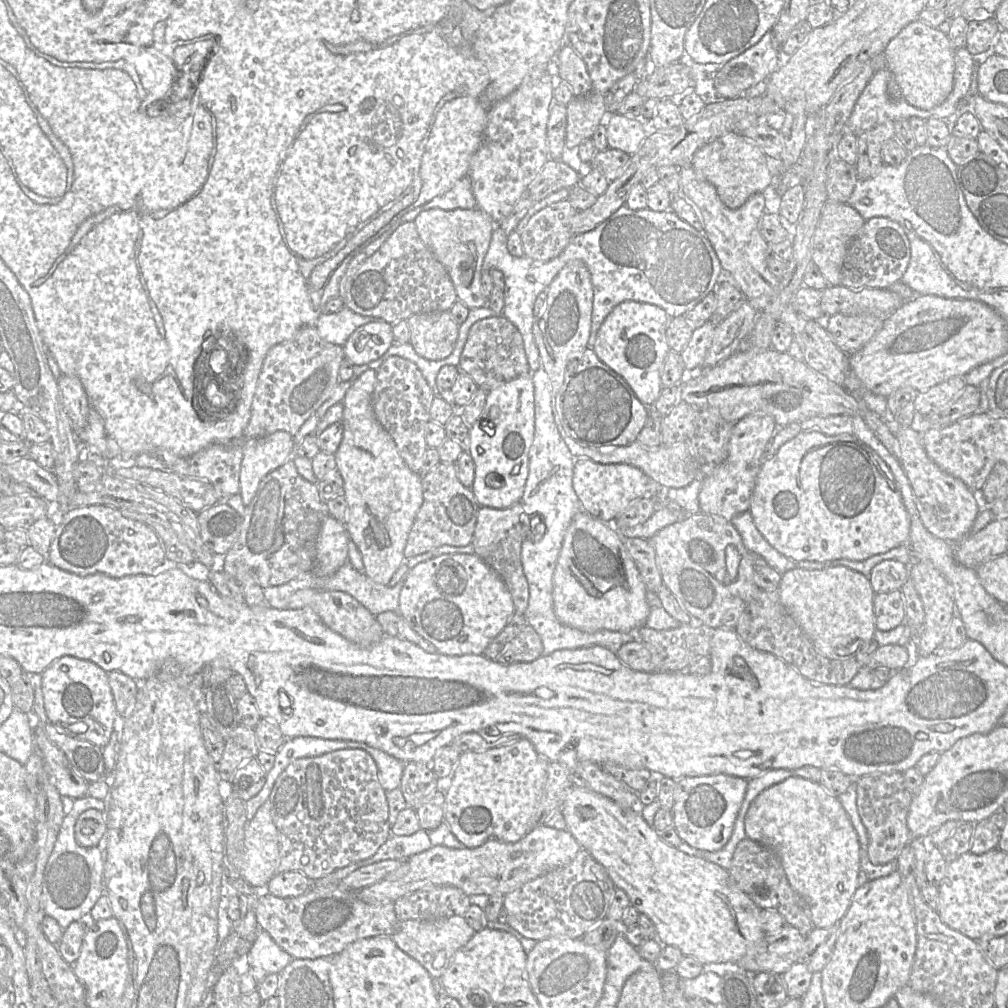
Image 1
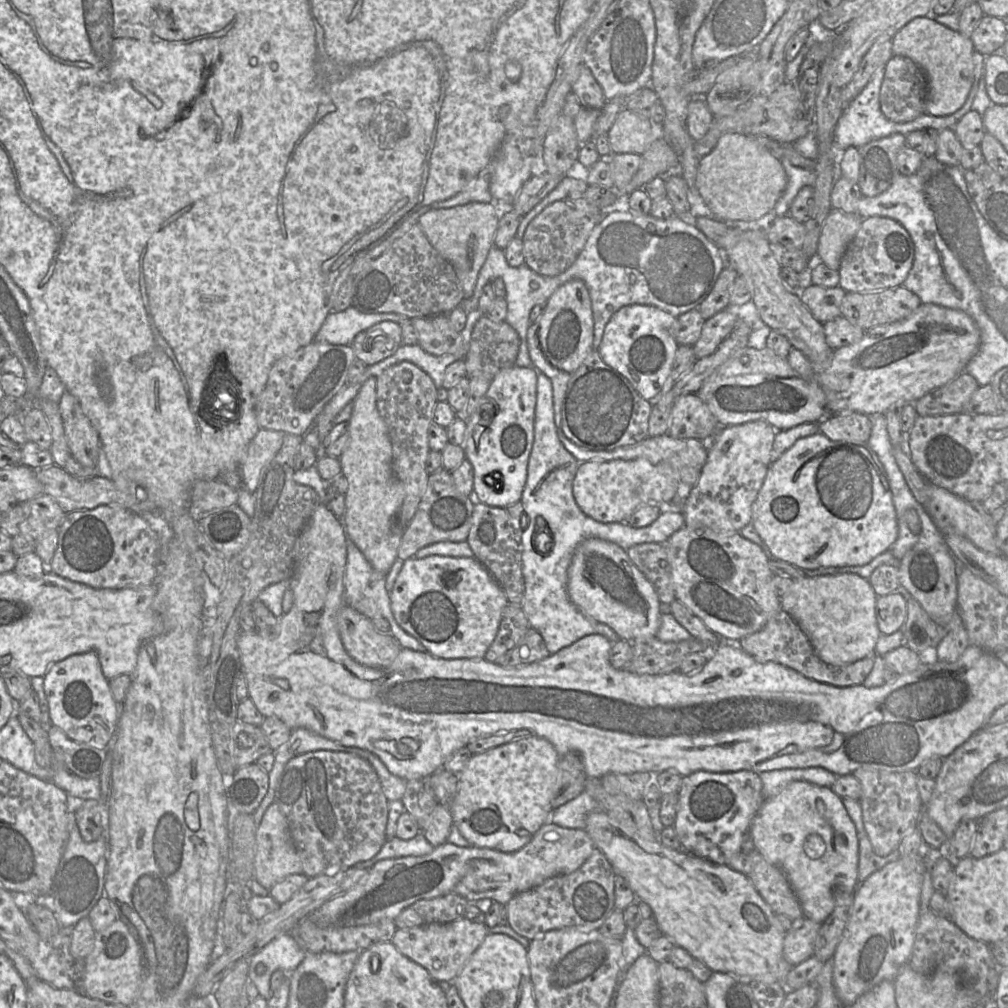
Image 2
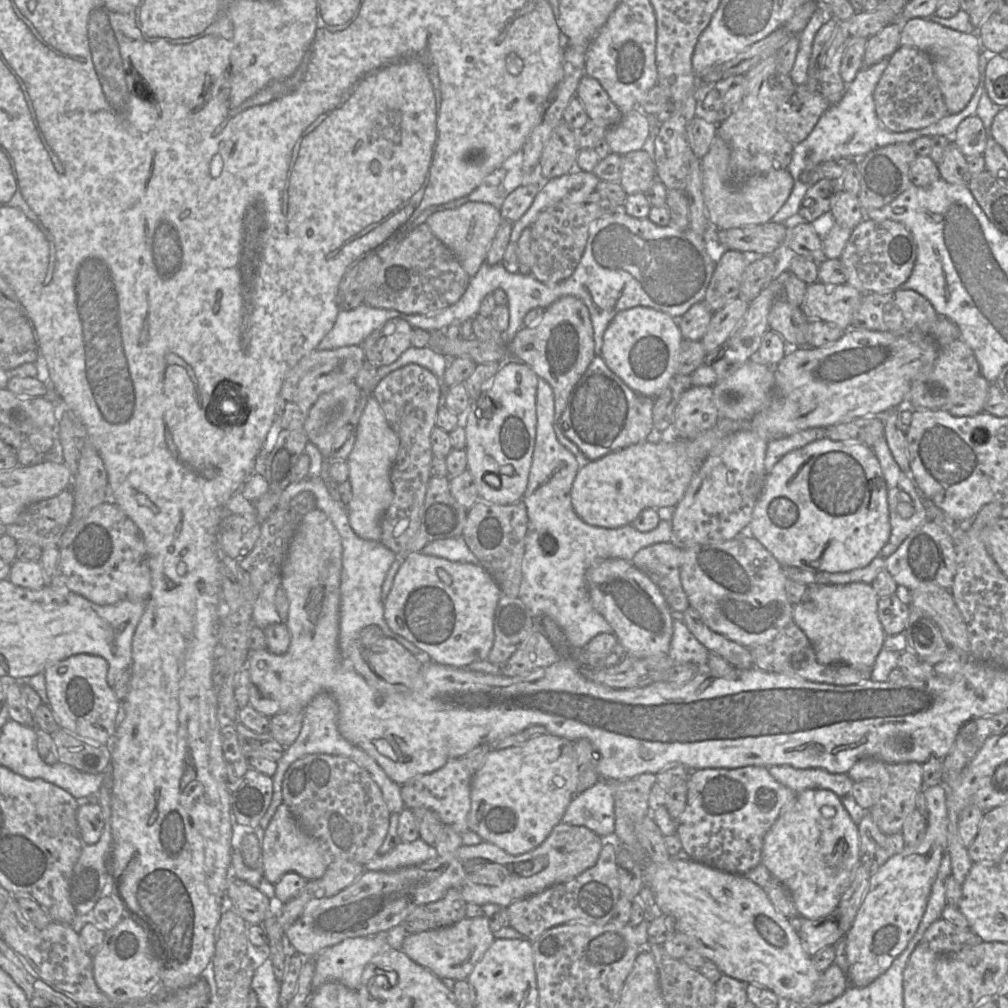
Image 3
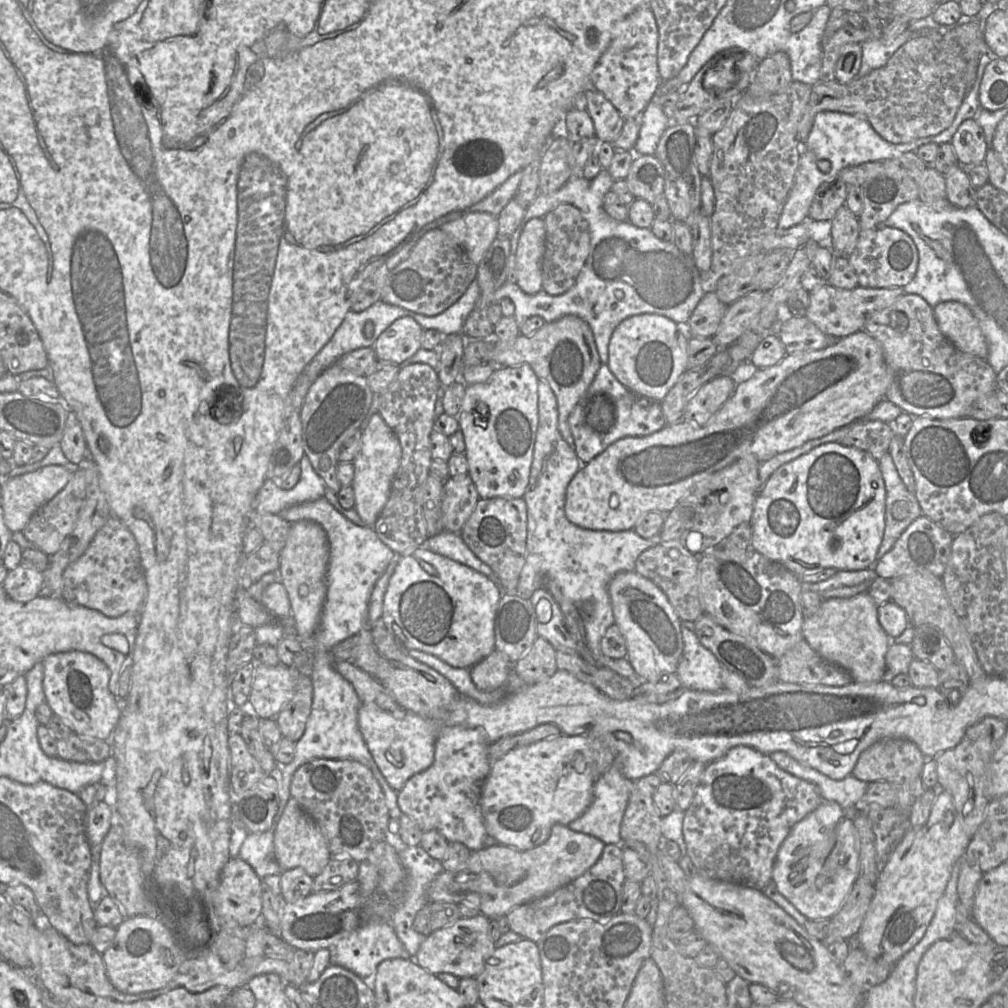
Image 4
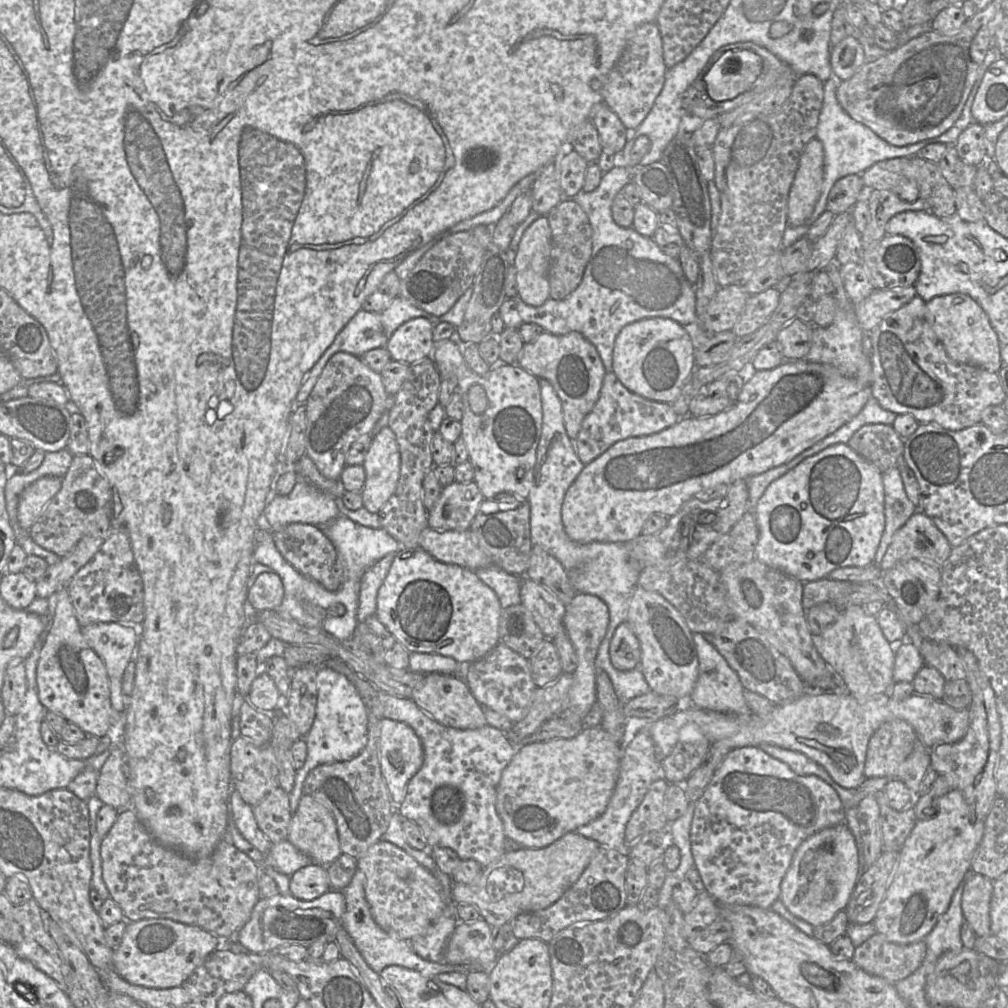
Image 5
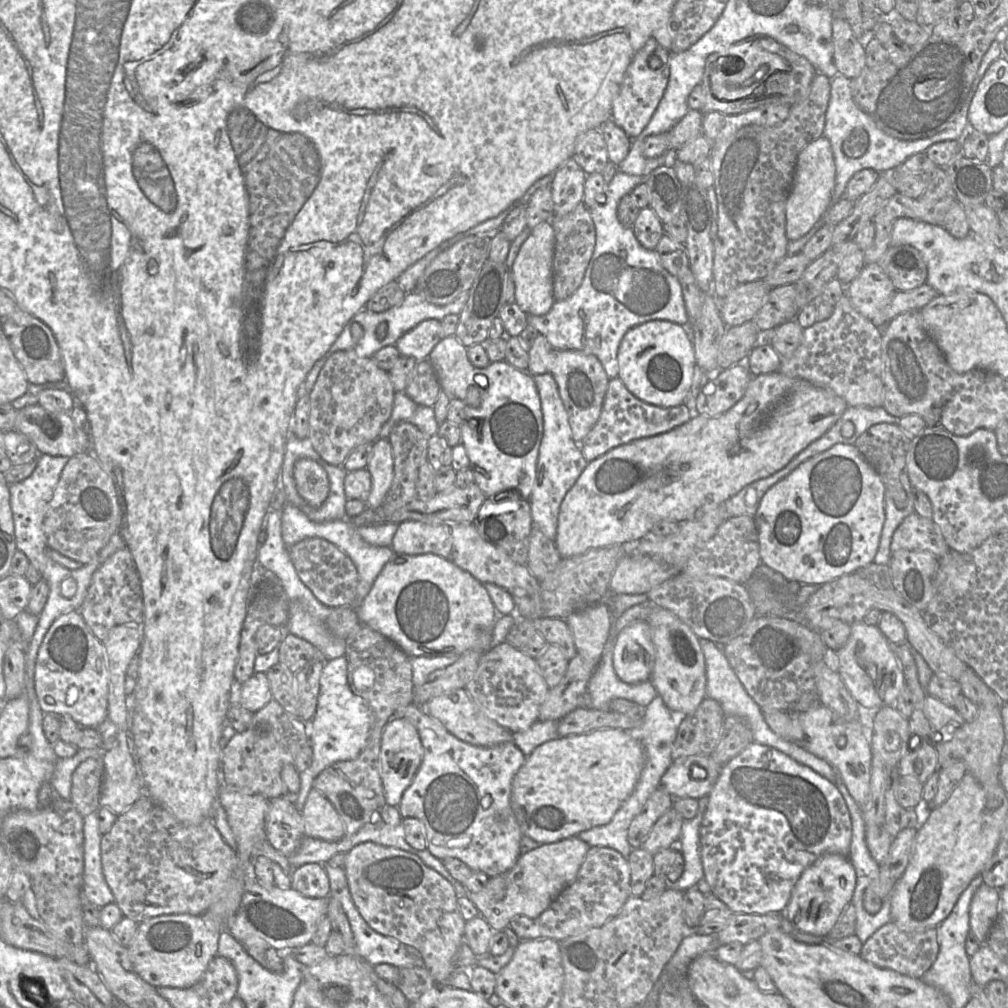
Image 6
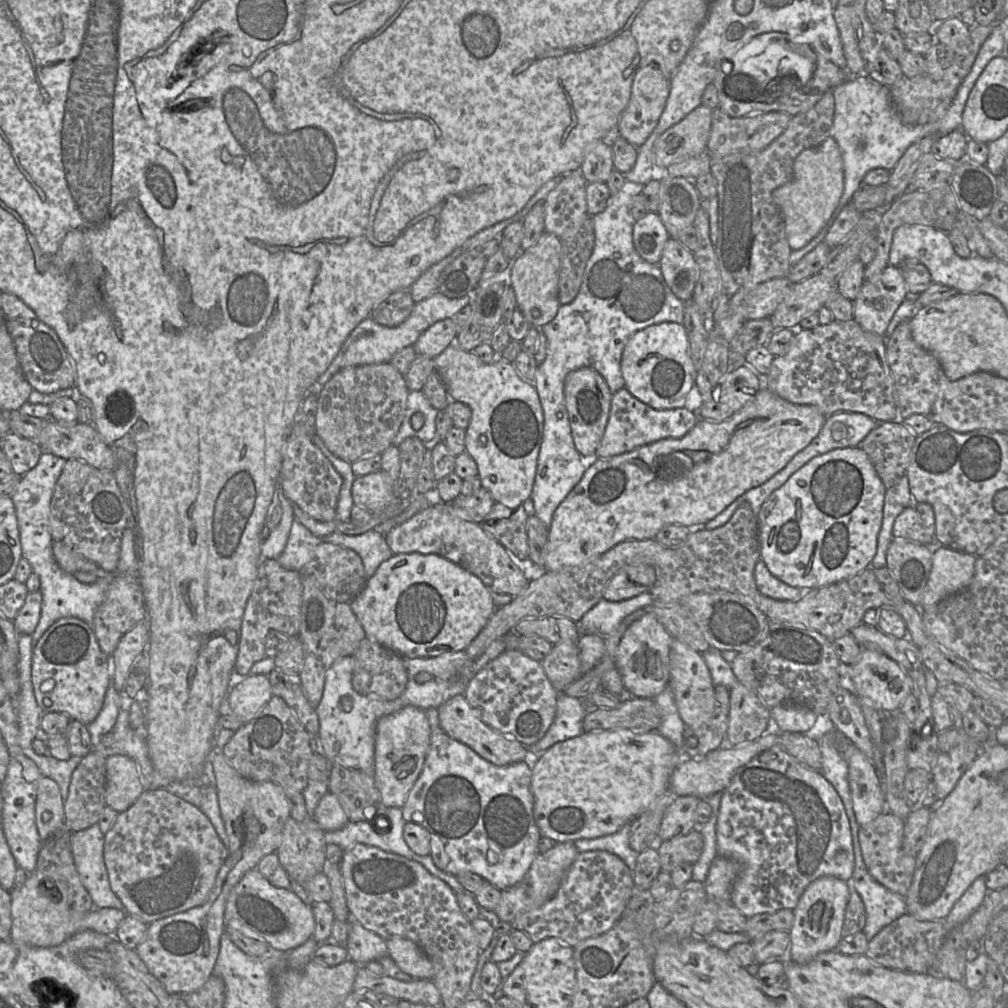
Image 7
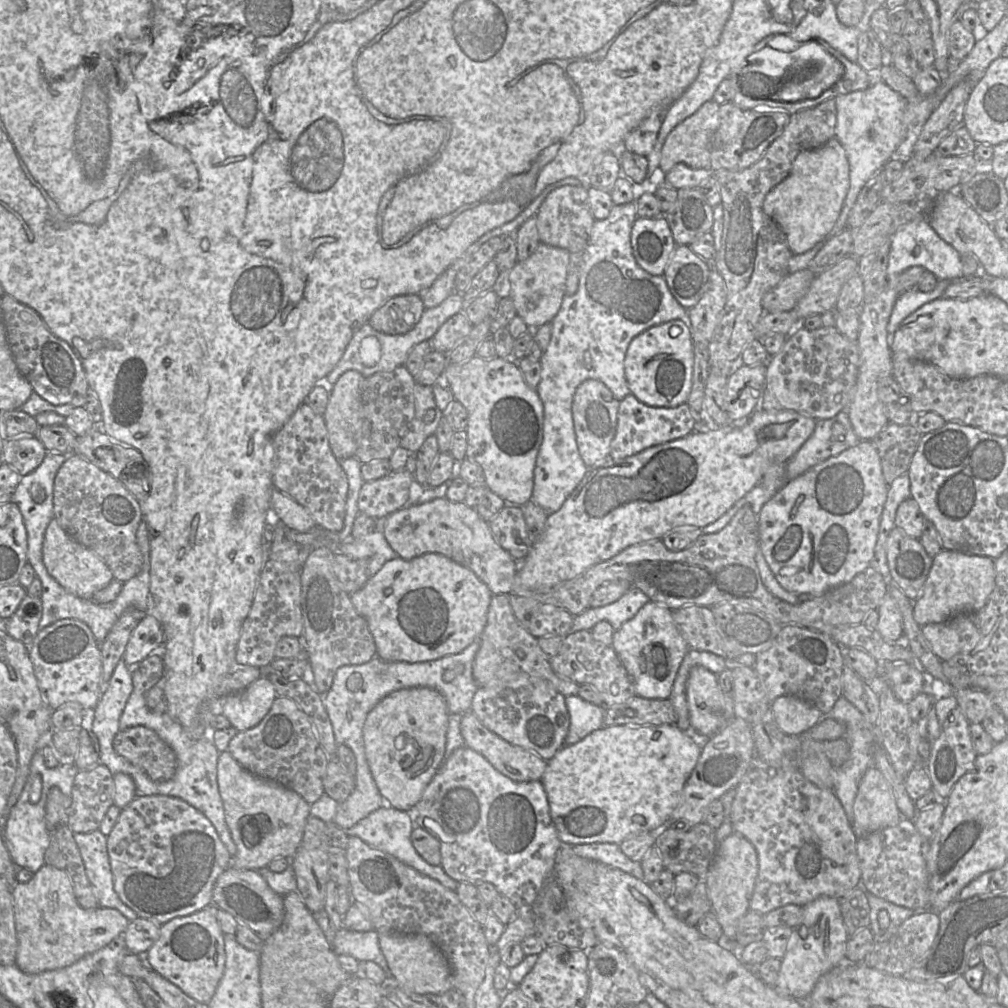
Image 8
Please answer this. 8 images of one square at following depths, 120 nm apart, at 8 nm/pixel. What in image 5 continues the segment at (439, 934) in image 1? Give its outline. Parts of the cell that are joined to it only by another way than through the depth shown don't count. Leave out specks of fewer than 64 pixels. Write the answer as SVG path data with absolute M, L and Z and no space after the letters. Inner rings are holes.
M479 918L473 922L457 923L443 953L443 962L436 963L465 964L468 967L479 967L477 971L489 973L495 966L496 960L497 951L491 944L491 925Z

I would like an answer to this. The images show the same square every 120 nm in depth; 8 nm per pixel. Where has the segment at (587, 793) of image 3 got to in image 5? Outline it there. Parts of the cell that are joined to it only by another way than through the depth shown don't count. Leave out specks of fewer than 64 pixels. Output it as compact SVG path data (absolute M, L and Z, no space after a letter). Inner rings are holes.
M649 724L643 726L632 742L622 745L619 774L614 792L604 813L593 821L578 827L574 832L591 838L600 846L616 849L629 856L629 846L625 839L627 823L642 802L650 785L662 777L662 761L656 757L655 745L649 732Z

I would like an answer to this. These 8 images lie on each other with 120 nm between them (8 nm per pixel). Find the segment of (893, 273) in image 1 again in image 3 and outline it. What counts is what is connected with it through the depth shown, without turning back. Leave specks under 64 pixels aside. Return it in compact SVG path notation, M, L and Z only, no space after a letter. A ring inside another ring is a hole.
M865 218L852 230L839 260L845 269L845 284L861 294L888 293L899 289L909 278L916 260L916 244L901 223Z

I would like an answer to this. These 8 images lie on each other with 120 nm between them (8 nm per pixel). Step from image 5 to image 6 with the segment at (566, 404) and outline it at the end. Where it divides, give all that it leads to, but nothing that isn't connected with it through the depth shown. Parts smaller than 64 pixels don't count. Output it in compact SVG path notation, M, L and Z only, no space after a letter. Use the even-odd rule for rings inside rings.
M539 335L528 349L527 372L532 375L551 374L555 379L560 397L568 414L568 421L576 443L588 435L599 419L609 378L598 358L575 350L556 350L543 336Z

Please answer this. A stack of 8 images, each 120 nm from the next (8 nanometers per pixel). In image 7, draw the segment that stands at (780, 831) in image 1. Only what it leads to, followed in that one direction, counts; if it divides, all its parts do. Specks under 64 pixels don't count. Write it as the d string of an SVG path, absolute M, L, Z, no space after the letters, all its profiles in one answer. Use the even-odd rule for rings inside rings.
M833 876L817 878L806 887L793 910L794 921L789 931L788 947L790 960L805 964L821 952L836 950L843 938L842 926L848 898L848 882Z

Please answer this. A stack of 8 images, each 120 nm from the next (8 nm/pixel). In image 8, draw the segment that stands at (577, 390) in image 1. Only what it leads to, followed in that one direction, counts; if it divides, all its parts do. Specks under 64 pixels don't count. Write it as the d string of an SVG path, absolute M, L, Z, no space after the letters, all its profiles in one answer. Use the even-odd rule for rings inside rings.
M632 393L619 402L617 428L610 447L610 458L620 460L652 446L683 438L693 432L697 421L687 403L677 407L653 407L639 401Z

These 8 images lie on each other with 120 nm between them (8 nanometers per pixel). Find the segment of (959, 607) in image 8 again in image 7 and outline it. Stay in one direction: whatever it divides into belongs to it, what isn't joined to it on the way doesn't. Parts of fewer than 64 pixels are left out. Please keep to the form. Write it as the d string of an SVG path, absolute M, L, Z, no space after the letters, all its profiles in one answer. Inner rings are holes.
M945 546L933 547L932 568L920 610L966 588L973 579L976 556Z

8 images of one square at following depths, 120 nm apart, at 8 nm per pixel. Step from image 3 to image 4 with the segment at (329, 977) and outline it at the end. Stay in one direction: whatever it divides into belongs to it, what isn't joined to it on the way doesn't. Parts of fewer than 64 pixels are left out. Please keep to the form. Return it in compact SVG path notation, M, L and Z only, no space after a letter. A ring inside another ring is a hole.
M371 917L368 922L356 928L329 949L330 964L344 967L368 981L374 977L378 965L384 960L393 958L414 960L397 937L391 920L383 920L379 917Z

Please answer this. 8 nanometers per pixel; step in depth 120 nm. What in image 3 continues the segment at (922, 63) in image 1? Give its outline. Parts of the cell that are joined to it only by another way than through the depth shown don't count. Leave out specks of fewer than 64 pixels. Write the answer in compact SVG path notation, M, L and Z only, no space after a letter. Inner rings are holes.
M913 18L901 24L900 46L915 47L932 59L933 70L949 114L961 112L979 84L981 50L976 33L962 33L924 18Z

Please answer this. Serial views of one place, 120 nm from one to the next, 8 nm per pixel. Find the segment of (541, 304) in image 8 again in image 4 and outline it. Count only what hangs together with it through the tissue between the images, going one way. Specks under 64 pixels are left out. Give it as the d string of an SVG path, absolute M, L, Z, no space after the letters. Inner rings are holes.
M532 218L524 226L516 257L517 284L523 292L534 295L542 290L542 259L546 229L543 218Z

